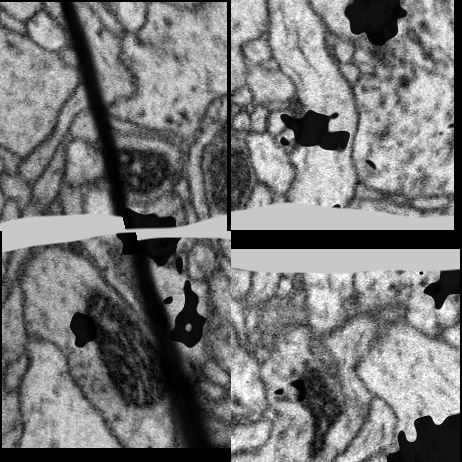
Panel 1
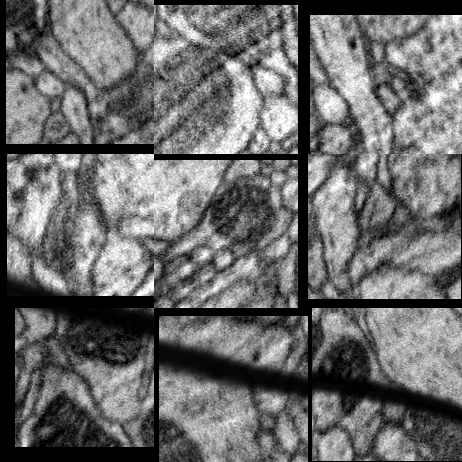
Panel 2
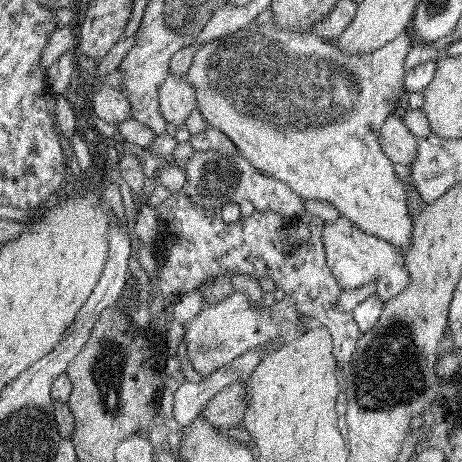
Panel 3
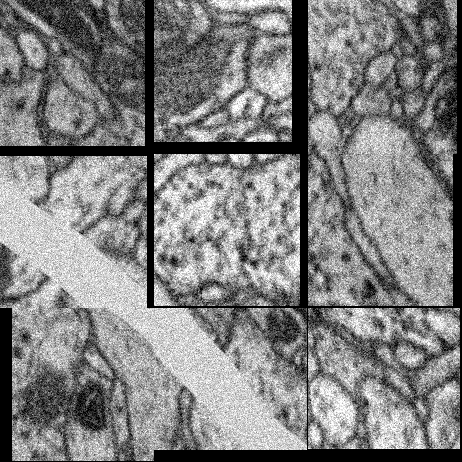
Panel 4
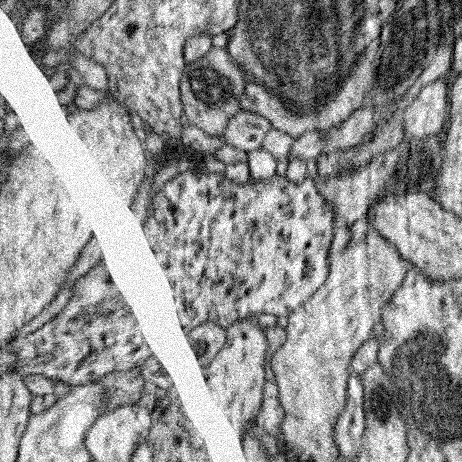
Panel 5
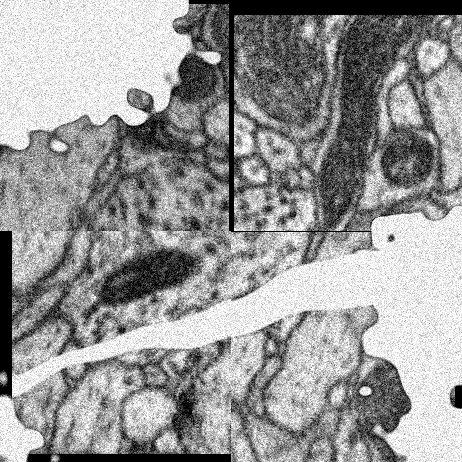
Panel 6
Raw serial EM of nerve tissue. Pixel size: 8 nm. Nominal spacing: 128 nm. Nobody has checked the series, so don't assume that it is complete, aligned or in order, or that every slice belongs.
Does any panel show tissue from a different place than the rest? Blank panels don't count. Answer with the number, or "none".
none

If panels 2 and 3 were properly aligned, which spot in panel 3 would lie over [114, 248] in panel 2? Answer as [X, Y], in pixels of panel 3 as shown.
[348, 223]

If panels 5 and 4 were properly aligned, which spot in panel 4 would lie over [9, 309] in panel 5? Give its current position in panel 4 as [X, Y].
[434, 273]

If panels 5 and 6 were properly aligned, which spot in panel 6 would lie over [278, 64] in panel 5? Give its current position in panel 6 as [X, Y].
[257, 59]

